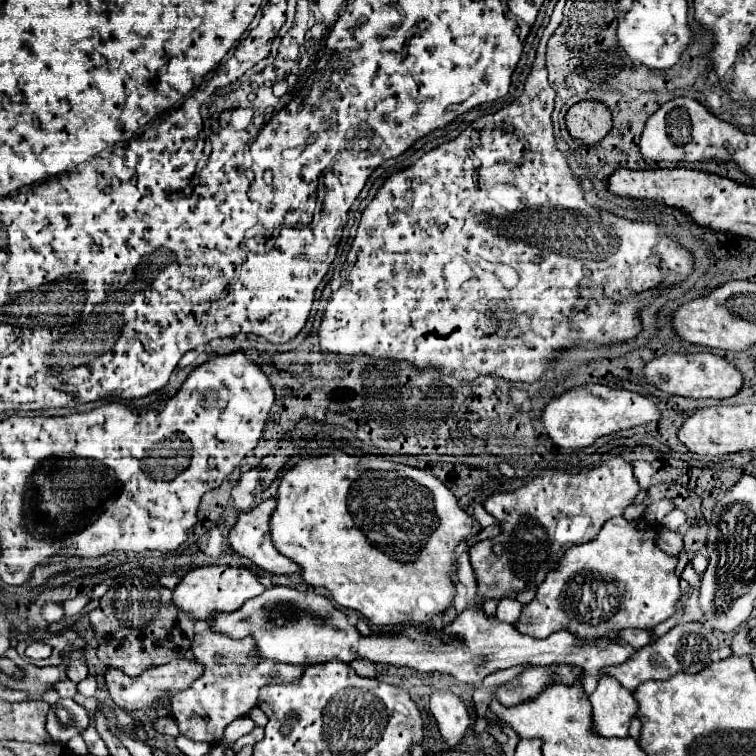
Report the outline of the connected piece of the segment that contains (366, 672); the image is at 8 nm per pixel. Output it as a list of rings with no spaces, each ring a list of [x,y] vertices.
[[[355,659],[355,661],[351,661],[349,663],[353,669],[355,669],[355,673],[359,675],[359,677],[375,677],[375,663],[371,663],[371,661],[367,661],[367,659]]]

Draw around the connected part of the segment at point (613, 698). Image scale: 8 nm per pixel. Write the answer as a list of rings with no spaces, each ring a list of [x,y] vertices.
[[[599,679],[589,703],[595,735],[627,735],[629,721],[637,715],[637,701],[631,691],[619,687],[615,679]]]

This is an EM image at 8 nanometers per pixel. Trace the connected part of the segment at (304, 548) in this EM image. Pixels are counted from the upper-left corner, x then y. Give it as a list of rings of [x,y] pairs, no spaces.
[[[337,451],[337,453],[325,455],[325,457],[311,457],[311,459],[303,457],[301,463],[295,469],[291,469],[291,471],[287,471],[283,475],[281,485],[279,485],[279,497],[277,497],[277,501],[275,499],[267,499],[261,505],[257,505],[253,511],[239,515],[235,527],[229,533],[229,541],[231,541],[231,547],[233,547],[235,553],[247,557],[249,561],[253,561],[253,565],[257,565],[263,571],[277,573],[277,575],[287,575],[287,573],[299,573],[301,571],[301,577],[303,577],[303,581],[307,585],[327,589],[329,595],[331,595],[331,599],[339,607],[357,609],[373,625],[401,625],[401,619],[405,619],[405,623],[421,623],[423,625],[423,623],[431,623],[431,617],[433,615],[445,613],[453,605],[455,587],[453,587],[451,575],[457,571],[455,549],[457,549],[457,545],[461,541],[465,541],[467,537],[477,535],[477,533],[479,533],[479,523],[473,521],[473,517],[467,515],[459,507],[455,495],[433,473],[423,471],[423,469],[415,469],[415,467],[409,467],[409,465],[393,463],[393,461],[383,459],[383,457],[353,457],[353,455],[345,455],[345,453]]]

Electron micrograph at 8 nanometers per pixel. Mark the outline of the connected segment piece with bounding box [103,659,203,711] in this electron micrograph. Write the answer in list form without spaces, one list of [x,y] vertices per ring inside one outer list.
[[[177,659],[171,661],[167,665],[159,665],[159,667],[151,667],[147,671],[143,671],[137,677],[129,677],[123,671],[115,671],[115,667],[107,667],[107,671],[103,673],[105,677],[105,685],[111,693],[111,699],[115,701],[115,705],[119,709],[125,711],[133,711],[133,709],[145,709],[145,707],[153,707],[159,703],[159,695],[167,693],[169,697],[187,689],[199,675],[203,673],[203,667],[197,661],[187,661],[187,659]]]

